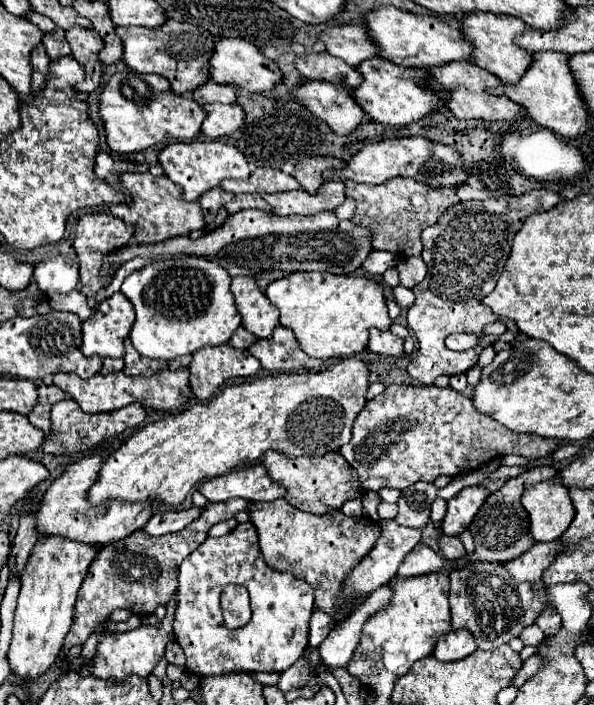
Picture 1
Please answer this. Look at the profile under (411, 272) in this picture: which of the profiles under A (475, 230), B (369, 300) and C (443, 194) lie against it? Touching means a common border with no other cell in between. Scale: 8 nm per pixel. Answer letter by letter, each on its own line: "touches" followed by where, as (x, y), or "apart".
A: touches (425, 272)
B: apart
C: touches (410, 256)

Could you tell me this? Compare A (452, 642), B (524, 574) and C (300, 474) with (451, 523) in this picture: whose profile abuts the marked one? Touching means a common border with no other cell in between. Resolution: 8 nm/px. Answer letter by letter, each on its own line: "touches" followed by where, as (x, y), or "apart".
A: apart
B: apart
C: apart

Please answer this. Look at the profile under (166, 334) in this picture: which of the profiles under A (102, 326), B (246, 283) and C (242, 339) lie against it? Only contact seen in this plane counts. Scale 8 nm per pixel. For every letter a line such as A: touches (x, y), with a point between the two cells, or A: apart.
A: touches (132, 308)
B: touches (234, 300)
C: touches (234, 331)

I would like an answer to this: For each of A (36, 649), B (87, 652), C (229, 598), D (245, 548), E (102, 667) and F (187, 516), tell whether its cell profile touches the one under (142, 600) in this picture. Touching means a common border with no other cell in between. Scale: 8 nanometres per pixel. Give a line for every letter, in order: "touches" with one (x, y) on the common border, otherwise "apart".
A: touches (74, 605)
B: touches (86, 640)
C: apart
D: touches (185, 558)
E: touches (171, 597)
F: touches (174, 531)

